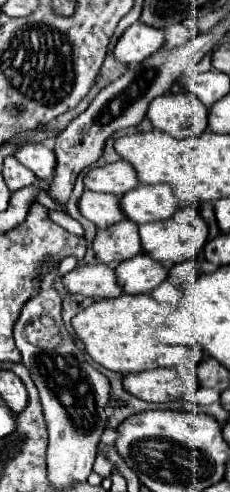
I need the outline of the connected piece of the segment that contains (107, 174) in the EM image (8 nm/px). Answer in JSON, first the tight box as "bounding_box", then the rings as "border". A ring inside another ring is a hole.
{"bounding_box":[84,160,138,196],"border":[[[118,160],[102,168],[92,168],[84,178],[84,186],[92,192],[110,192],[124,196],[138,186],[138,176],[126,160]]]}

